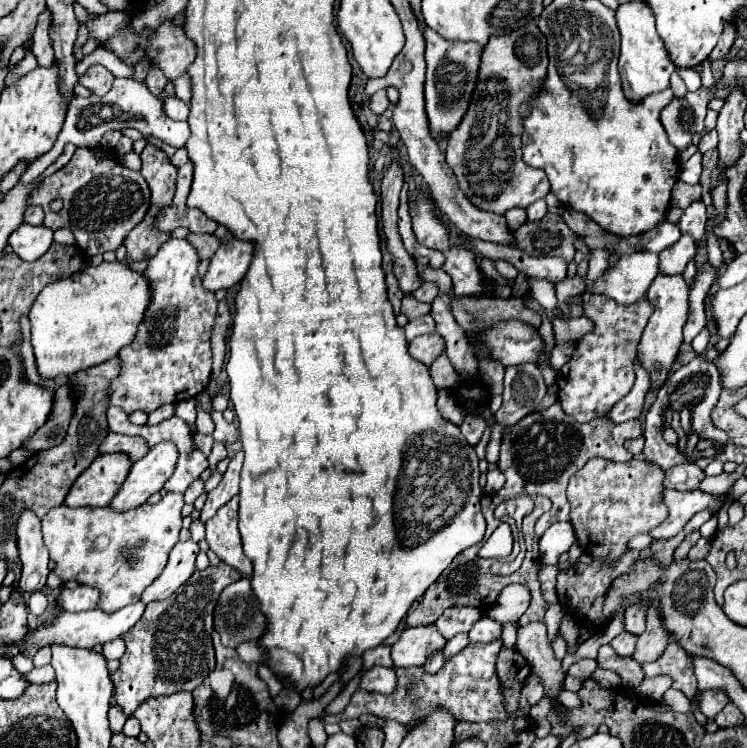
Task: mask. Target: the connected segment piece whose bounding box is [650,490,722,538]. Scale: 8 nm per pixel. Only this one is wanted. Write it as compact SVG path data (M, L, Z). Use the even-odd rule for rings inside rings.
M664 490L662 500L668 506L668 518L664 524L656 526L650 536L652 538L672 538L676 536L684 524L702 508L718 508L722 496L712 496L702 490L692 492L676 492L676 490Z

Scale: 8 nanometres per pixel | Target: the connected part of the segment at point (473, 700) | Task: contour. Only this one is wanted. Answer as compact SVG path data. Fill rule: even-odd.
M494 640L490 644L468 644L462 652L450 656L450 660L436 674L428 674L422 667L394 667L397 692L392 696L380 696L376 692L356 690L346 710L336 716L326 716L324 724L338 724L342 720L352 720L362 714L374 714L384 720L397 720L411 730L414 726L422 726L432 710L438 708L452 714L456 722L502 722L506 718L506 710L502 706L500 680L496 676L496 658L500 648L502 640Z

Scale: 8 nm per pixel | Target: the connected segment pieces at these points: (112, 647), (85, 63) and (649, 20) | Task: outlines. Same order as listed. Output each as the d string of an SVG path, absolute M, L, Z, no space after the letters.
M112 640L112 642L108 642L108 644L102 644L102 654L104 654L108 660L112 660L112 658L118 660L118 658L124 654L124 650L126 650L126 646L124 646L122 640Z
M104 48L95 49L77 63L76 72L78 77L82 76L89 66L97 63L105 66L115 77L134 78L134 67L124 64L114 53Z
M624 2L616 10L616 22L622 36L622 48L620 48L620 62L618 70L624 82L628 82L632 94L628 94L628 100L640 102L652 92L662 92L670 86L670 74L676 70L672 64L658 32L654 26L654 12L648 8L646 2Z

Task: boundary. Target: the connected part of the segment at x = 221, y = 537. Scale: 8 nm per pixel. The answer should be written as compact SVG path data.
M236 496L226 506L222 506L212 520L206 522L206 540L210 544L210 550L214 550L222 562L236 568L244 576L252 574L252 562L244 556L240 534L238 534Z

